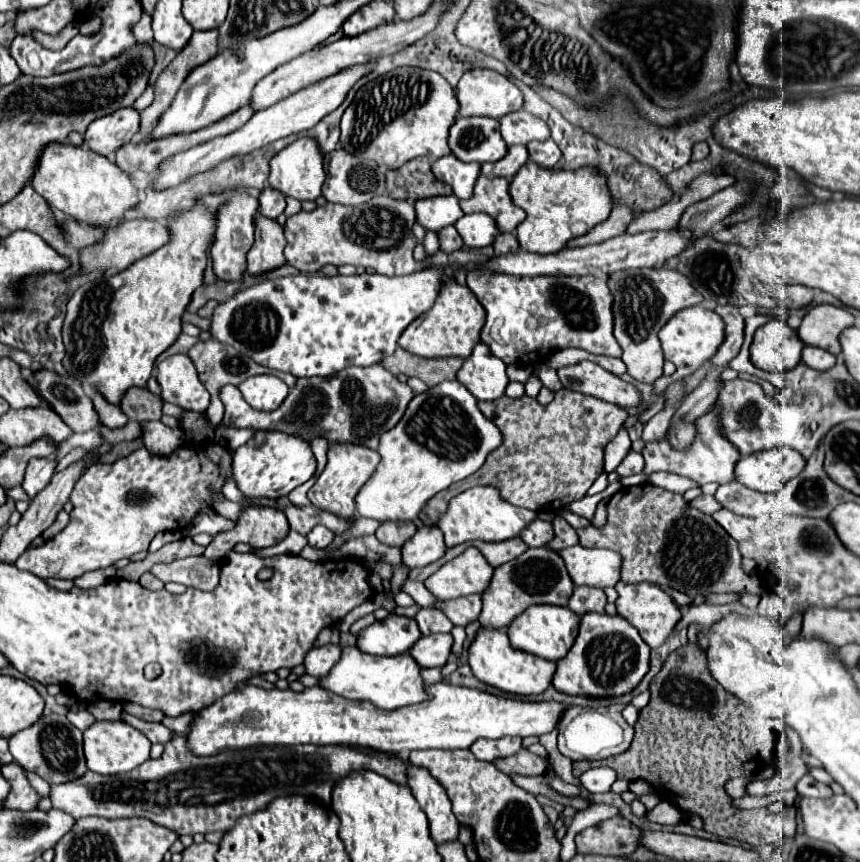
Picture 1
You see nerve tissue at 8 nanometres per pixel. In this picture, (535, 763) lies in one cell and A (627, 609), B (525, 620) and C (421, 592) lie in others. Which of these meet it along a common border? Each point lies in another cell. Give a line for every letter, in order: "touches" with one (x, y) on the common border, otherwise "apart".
A: apart
B: apart
C: apart

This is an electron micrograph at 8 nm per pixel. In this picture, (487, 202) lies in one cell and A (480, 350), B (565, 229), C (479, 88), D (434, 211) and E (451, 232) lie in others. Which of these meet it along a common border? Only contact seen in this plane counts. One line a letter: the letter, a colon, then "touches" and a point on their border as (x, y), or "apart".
A: apart
B: touches (517, 206)
C: apart
D: touches (460, 206)
E: apart

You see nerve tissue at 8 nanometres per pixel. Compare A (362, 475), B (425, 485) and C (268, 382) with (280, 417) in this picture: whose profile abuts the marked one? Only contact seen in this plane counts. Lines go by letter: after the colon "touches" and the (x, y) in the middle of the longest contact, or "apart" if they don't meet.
A: touches (354, 443)
B: touches (396, 424)
C: touches (259, 409)

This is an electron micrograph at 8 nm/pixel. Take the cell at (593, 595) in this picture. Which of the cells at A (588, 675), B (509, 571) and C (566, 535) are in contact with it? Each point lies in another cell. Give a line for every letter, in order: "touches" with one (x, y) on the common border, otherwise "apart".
A: touches (593, 612)
B: touches (570, 596)
C: apart

